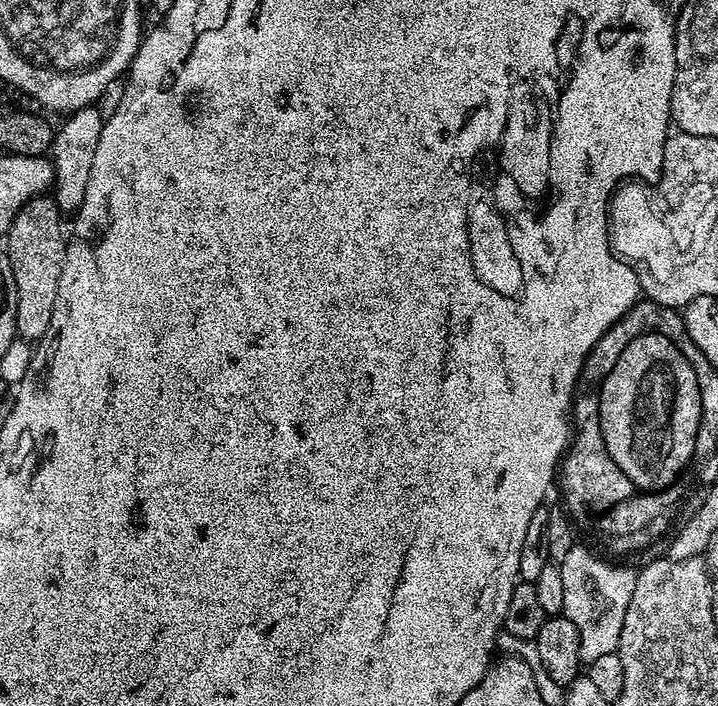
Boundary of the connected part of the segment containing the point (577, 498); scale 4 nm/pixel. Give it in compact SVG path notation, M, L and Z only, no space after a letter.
M576 411L571 413L570 420L575 427L571 429L570 443L558 468L558 488L560 484L560 492L564 495L565 506L563 507L573 517L593 516L596 518L611 510L615 504L631 499L634 489L631 482L622 474L622 470L618 470L614 458L610 458L606 450L606 442L602 438L602 426L598 422L580 424L584 416Z

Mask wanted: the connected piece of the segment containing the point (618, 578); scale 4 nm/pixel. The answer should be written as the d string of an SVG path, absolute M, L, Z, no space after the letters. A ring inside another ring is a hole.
M574 544L566 558L559 561L562 570L562 587L565 589L563 615L578 627L579 654L588 663L619 649L622 624L633 597L636 572L614 566L592 554L588 549Z

